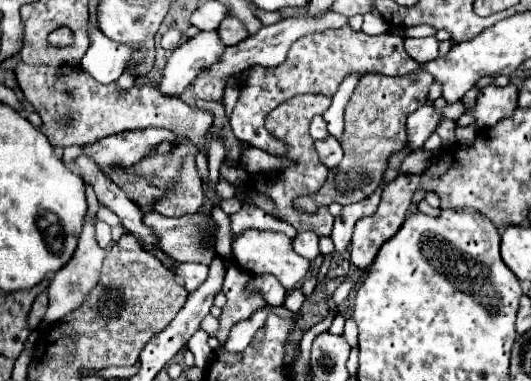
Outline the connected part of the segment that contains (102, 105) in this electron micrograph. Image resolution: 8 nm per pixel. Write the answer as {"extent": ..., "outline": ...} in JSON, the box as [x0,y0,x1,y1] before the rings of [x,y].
{"extent":[16,62,214,150],"outline":[[[24,62],[16,68],[18,84],[26,100],[36,108],[44,126],[42,132],[48,136],[52,146],[86,146],[94,144],[106,136],[138,130],[138,128],[166,128],[178,138],[188,138],[198,150],[206,146],[206,134],[212,128],[214,116],[210,110],[192,108],[182,102],[182,98],[162,96],[158,86],[134,84],[126,92],[118,92],[116,82],[100,84],[84,70],[70,70],[66,76],[58,78],[54,66],[28,66]]]}

